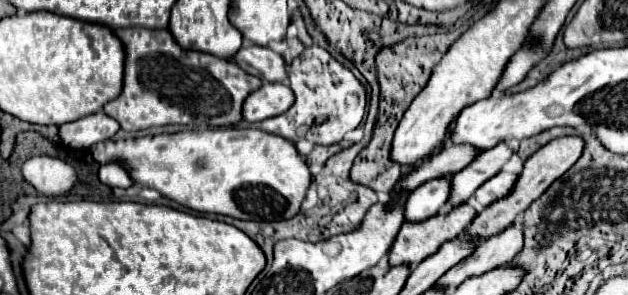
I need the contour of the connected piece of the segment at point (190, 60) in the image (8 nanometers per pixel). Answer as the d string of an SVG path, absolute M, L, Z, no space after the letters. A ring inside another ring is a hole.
M119 28L115 34L127 48L125 80L119 98L107 102L103 110L127 132L167 124L235 126L243 120L245 98L263 84L233 60L199 50L183 50L169 30Z

